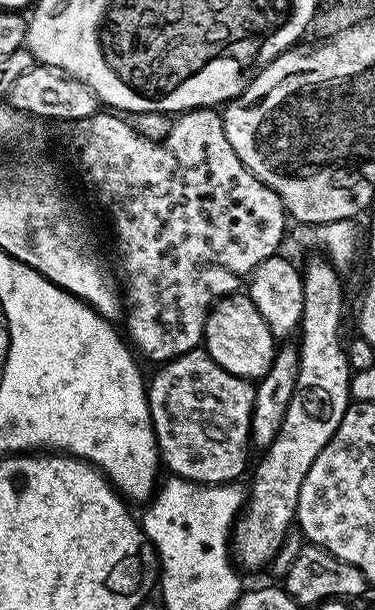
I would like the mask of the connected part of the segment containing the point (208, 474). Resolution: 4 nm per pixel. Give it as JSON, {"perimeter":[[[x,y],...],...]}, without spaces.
{"perimeter":[[[204,349],[189,351],[178,359],[161,364],[154,376],[149,376],[146,400],[150,406],[150,422],[158,442],[161,462],[171,476],[190,483],[233,483],[241,480],[246,467],[246,454],[252,451],[250,422],[254,408],[255,384],[216,365]]]}

